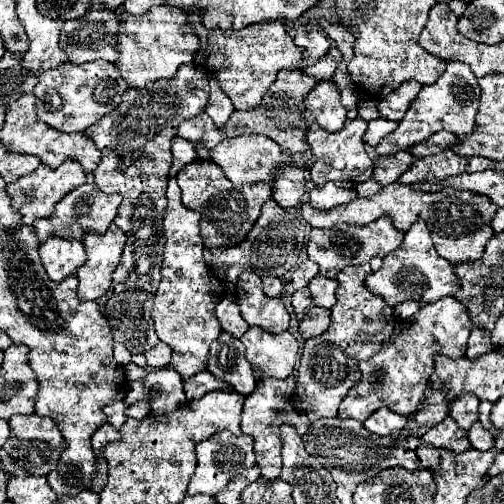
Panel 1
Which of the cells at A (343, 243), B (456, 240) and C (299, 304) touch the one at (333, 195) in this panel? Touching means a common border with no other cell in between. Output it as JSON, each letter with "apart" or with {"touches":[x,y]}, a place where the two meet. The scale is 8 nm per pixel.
{"A":"apart","B":{"touches":[329,209]},"C":"apart"}

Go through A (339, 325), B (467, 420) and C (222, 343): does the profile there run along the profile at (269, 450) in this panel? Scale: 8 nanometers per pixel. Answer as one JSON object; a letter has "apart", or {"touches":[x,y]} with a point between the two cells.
{"A":{"touches":[300,401]},"B":"apart","C":{"touches":[254,389]}}

